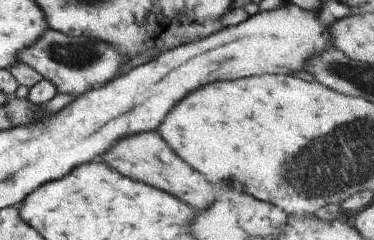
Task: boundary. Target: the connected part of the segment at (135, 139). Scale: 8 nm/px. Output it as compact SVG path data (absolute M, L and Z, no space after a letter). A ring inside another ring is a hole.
M154 131L122 137L106 153L102 153L100 159L106 165L110 165L112 169L116 169L118 173L122 173L124 177L130 177L134 181L142 181L146 185L162 189L162 191L174 195L176 199L184 201L192 209L204 209L204 205L208 205L214 199L216 189L220 189L220 191L226 189L224 183L218 183L216 187L210 187L204 181L204 177L200 173L196 173L194 169L190 169L184 161L180 161Z

